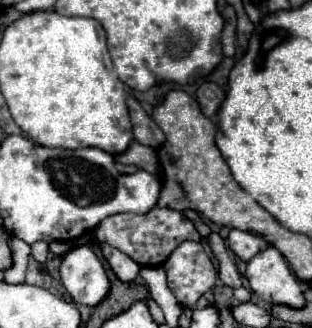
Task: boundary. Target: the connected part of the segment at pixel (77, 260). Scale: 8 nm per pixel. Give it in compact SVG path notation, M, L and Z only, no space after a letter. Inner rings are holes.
M88 246L74 248L66 254L60 264L60 278L74 304L94 308L110 292L110 280Z

